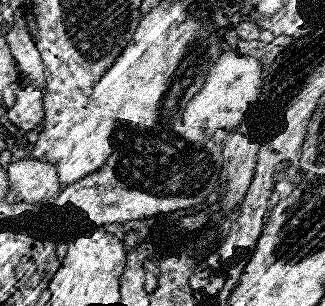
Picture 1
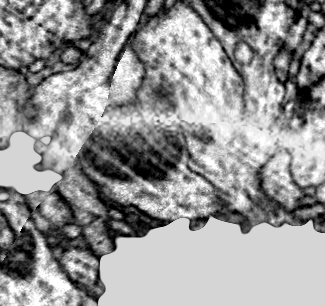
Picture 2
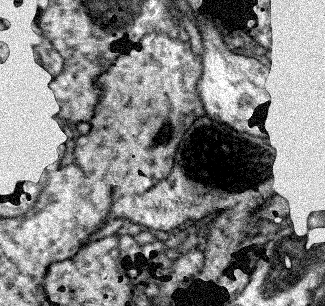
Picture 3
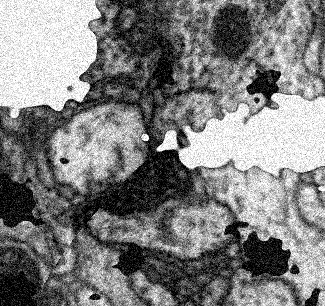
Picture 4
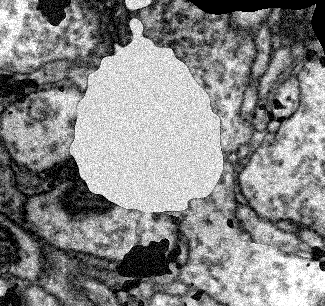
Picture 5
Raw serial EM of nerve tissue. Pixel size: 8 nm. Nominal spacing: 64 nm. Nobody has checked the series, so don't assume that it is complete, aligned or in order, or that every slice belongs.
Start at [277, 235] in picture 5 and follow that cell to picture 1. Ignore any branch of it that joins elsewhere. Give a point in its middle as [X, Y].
[30, 181]

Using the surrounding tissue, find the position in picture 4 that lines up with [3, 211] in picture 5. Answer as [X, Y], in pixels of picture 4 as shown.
[22, 236]

